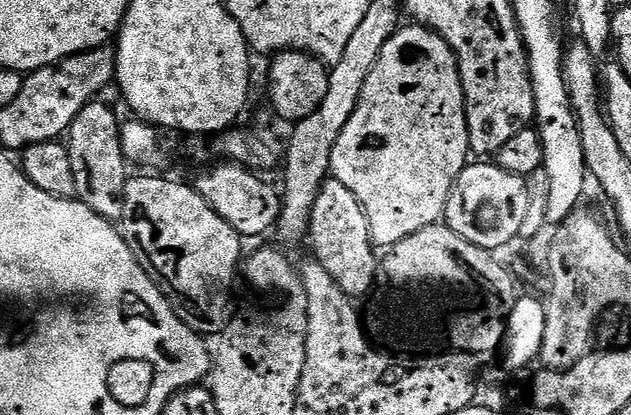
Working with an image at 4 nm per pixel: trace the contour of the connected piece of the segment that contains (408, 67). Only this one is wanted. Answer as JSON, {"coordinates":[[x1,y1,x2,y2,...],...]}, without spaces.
{"coordinates":[[415,22,409,23,409,25,409,28,407,26,397,28,386,42,386,46,382,46,382,54,378,54,378,62,374,62,374,70,370,70,370,78,366,78,366,86,362,86,362,98,358,98,358,106,354,110,350,122,346,122,346,130,342,130,342,134,338,134,338,142,334,142,334,154,332,155,331,179,342,182,342,186,346,186,346,190,350,190,350,194,354,194,354,198,358,198,358,202,366,210,372,242,384,250,391,249,392,245,410,238,410,234,418,234,418,230,441,223,454,182,470,160,464,91,462,90,460,68,456,64,456,54,452,51,452,47,432,29]]}

